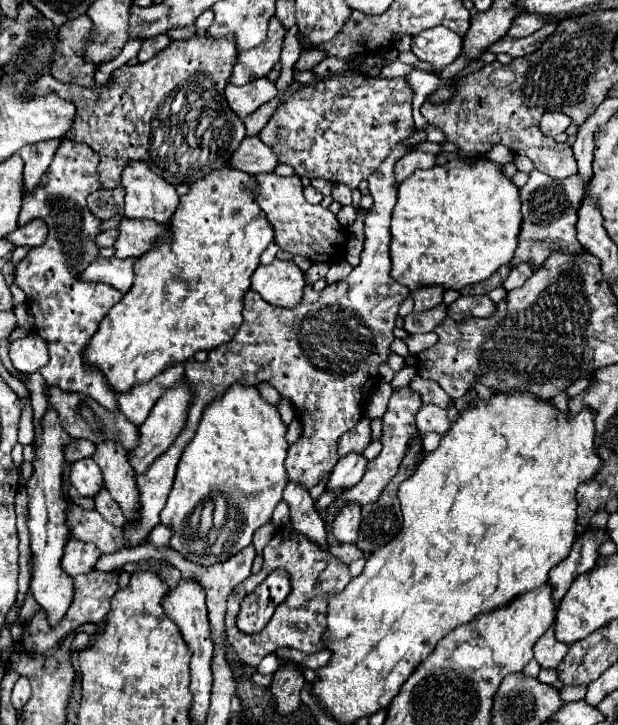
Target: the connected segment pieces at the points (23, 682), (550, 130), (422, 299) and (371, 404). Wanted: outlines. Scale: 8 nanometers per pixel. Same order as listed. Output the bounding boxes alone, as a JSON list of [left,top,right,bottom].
[[12,678,30,706],[540,112,572,136],[412,286,444,312],[366,382,394,418]]

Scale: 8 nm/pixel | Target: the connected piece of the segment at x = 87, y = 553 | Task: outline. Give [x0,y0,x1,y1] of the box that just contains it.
[62,538,102,576]

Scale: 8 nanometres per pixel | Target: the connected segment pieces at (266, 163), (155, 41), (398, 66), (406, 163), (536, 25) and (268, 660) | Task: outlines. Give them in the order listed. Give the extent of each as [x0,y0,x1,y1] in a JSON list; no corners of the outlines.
[[228,136,278,174],[138,34,172,62],[378,59,415,78],[396,150,436,182],[508,16,542,38],[258,654,284,674]]

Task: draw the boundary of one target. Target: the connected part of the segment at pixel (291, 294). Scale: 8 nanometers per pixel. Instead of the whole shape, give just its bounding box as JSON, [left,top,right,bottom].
[252,258,304,308]

